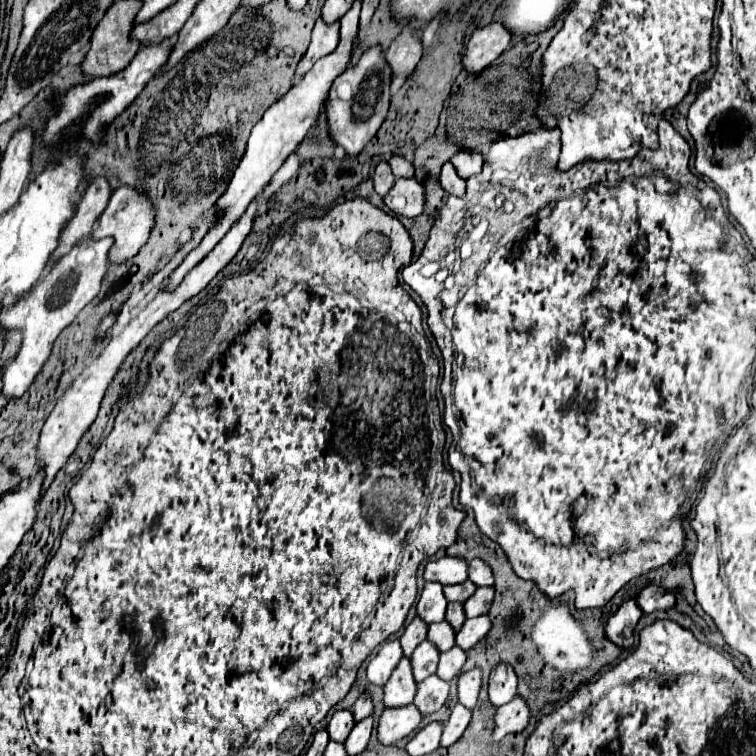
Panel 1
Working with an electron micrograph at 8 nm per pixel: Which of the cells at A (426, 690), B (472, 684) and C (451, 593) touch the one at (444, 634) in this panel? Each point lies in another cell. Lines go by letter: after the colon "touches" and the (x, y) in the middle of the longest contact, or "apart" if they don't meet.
A: apart
B: apart
C: apart

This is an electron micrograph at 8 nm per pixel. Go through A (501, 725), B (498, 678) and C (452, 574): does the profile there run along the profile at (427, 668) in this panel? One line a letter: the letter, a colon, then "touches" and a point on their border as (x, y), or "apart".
A: apart
B: apart
C: apart

